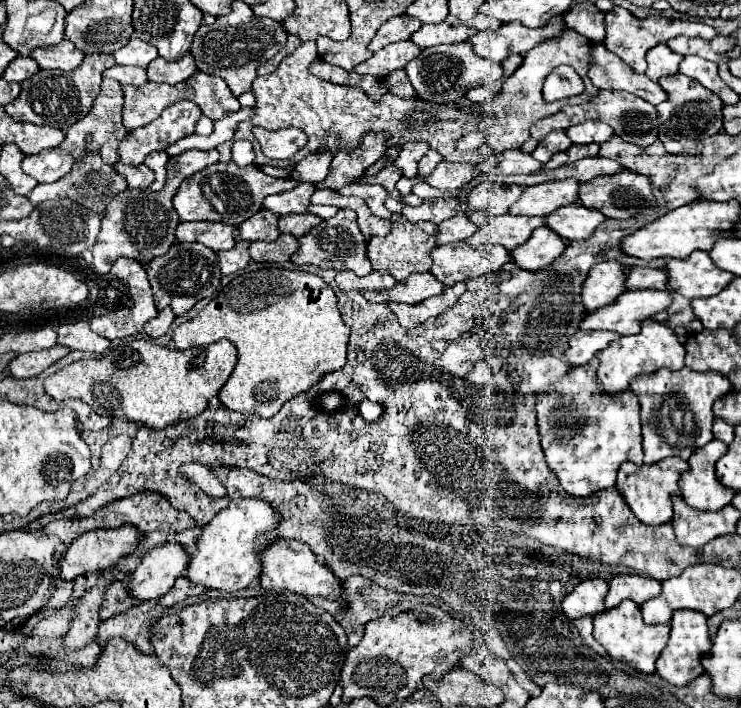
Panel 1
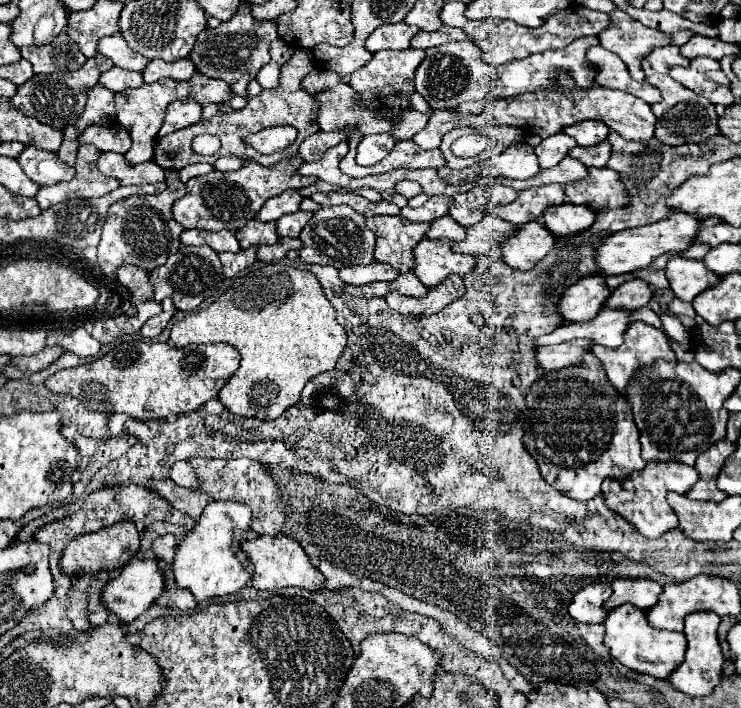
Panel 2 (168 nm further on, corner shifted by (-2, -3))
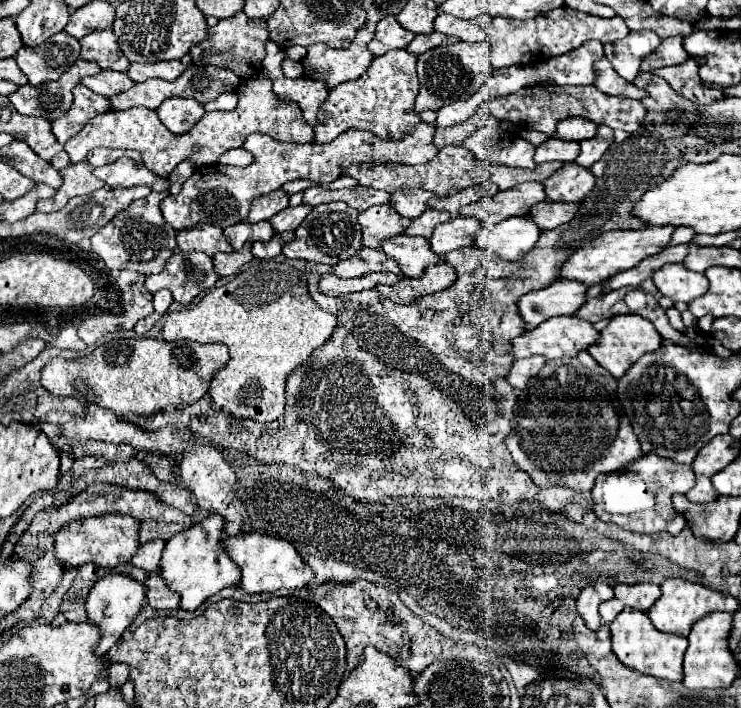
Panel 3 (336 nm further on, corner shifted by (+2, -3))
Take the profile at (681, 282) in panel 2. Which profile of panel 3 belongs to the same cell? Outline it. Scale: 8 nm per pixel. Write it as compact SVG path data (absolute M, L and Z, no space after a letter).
M670 263L654 271L654 285L664 297L672 301L690 303L692 299L704 295L708 291L708 279L702 273L692 273L680 263Z

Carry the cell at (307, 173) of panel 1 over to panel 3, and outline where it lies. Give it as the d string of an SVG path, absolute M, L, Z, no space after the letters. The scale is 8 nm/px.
M406 49L388 51L382 57L374 57L368 75L364 79L342 83L330 89L326 101L318 109L318 119L314 127L314 143L328 143L336 139L346 129L366 129L384 139L400 139L412 123L420 123L420 117L412 111L414 97L418 93L416 77L416 55Z

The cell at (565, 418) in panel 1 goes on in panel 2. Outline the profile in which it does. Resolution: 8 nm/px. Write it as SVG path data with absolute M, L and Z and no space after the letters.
M586 359L590 365L582 367L566 367L560 371L552 371L542 375L526 395L526 411L524 411L524 443L532 457L536 457L540 465L540 473L556 487L560 493L574 501L588 501L602 491L602 481L606 477L624 479L632 471L642 471L646 467L644 459L640 457L640 431L632 417L632 405L628 397L616 391L606 375L598 375L596 369L600 365L596 359Z

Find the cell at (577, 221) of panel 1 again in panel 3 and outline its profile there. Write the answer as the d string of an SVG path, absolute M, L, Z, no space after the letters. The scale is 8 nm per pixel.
M540 201L532 207L528 217L538 225L538 229L554 229L562 223L568 223L578 211L578 203L554 203L554 201Z

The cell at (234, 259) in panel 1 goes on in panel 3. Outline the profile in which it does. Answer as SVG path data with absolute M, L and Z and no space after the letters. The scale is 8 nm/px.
M244 243L244 247L238 249L238 251L232 251L232 253L216 253L216 255L212 257L214 271L216 271L220 277L234 275L242 265L246 265L246 263L252 261L250 247L252 247L250 243Z

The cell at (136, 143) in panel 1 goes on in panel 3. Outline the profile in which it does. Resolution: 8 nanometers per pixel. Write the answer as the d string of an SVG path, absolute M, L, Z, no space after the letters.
M170 97L166 99L158 109L158 119L176 135L190 131L196 121L206 113L202 103L196 103L196 99L182 99L182 97Z

